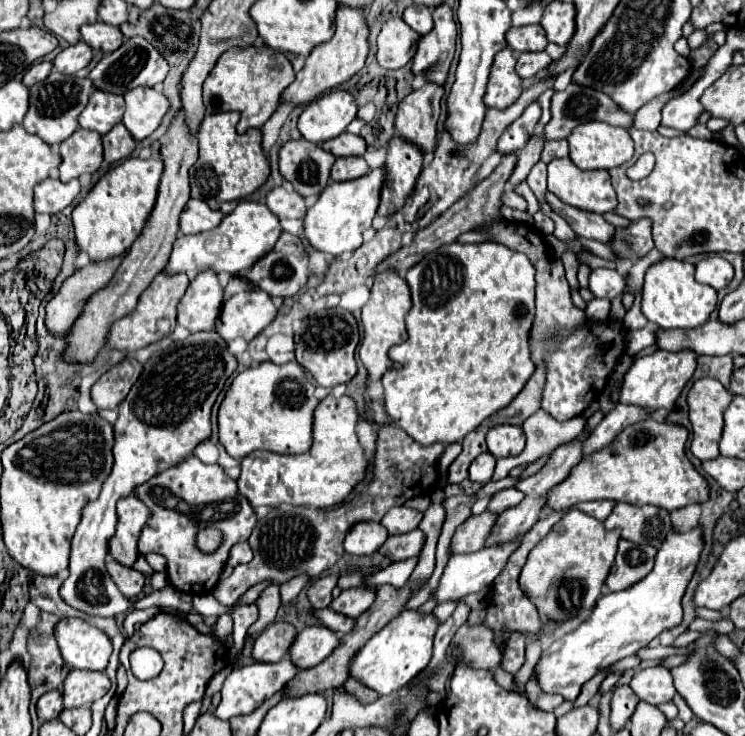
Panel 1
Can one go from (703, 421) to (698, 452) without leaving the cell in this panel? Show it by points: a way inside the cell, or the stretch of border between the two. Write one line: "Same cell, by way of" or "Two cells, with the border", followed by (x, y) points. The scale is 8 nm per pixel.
Same cell, by way of (702, 438), (696, 447)

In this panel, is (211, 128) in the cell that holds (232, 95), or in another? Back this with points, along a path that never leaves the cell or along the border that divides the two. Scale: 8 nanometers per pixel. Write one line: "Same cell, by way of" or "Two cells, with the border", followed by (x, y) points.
Two cells, with the border (207, 113), (238, 112), (240, 120), (236, 125), (236, 129), (242, 135), (251, 128), (261, 129)

